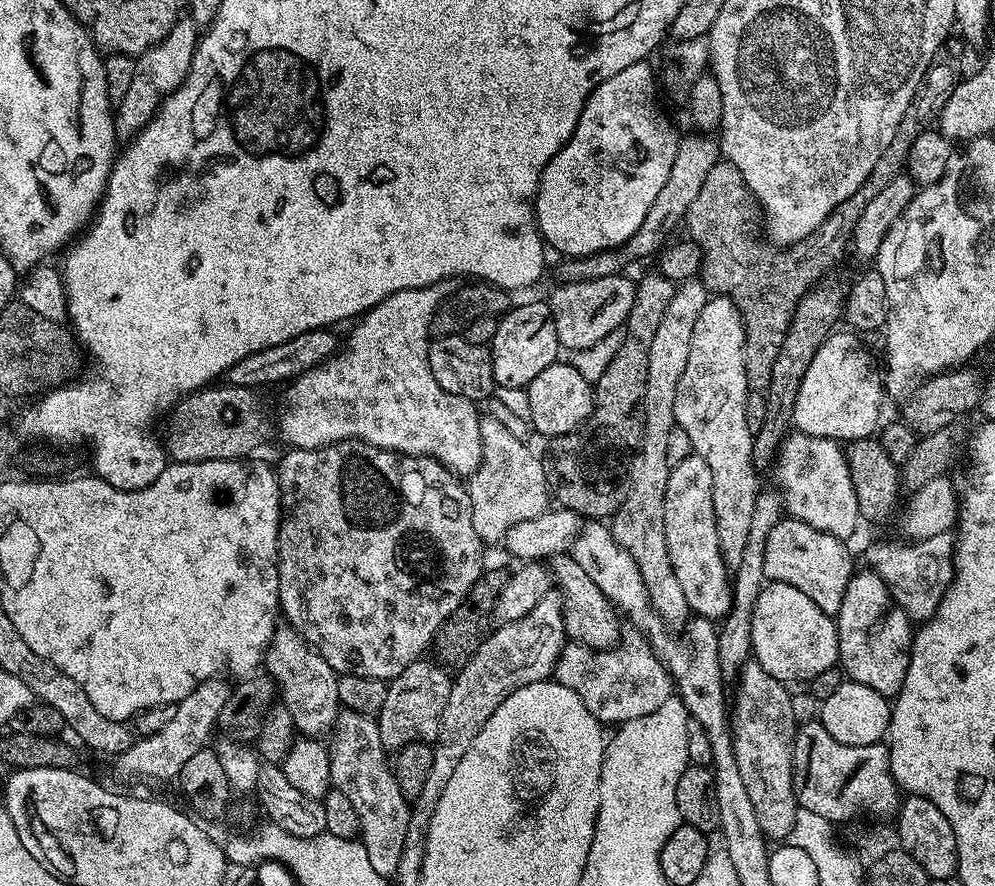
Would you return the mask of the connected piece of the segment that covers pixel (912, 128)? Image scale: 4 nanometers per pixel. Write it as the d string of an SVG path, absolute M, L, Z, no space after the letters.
M955 39L944 40L938 54L930 58L930 67L924 75L922 91L902 118L902 122L898 122L898 130L890 141L890 146L882 150L878 166L870 170L870 178L866 178L866 182L862 182L862 186L858 186L858 190L854 190L854 194L834 209L826 222L822 222L822 226L818 226L818 230L814 230L814 234L804 240L796 244L777 246L758 235L757 225L756 228L752 225L752 219L755 216L757 219L758 216L758 205L738 166L722 158L710 169L710 174L706 174L706 183L695 196L694 202L690 202L690 210L684 215L684 224L686 229L688 228L687 235L704 252L699 279L704 281L709 293L731 298L744 320L744 365L748 371L749 389L768 389L774 360L782 348L788 324L799 300L829 271L827 268L846 252L862 210L870 206L870 201L881 192L886 182L901 175L902 169L908 163L914 138L918 138L918 134L925 131L927 124L924 123L931 116L933 119L938 105L960 83L960 56L956 51L959 50L961 41Z

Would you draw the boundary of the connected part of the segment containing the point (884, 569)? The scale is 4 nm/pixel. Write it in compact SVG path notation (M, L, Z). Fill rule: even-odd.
M949 532L931 538L907 542L897 540L890 544L872 544L865 550L867 567L886 582L891 596L903 608L913 623L929 620L937 610L946 590L955 576L955 535Z

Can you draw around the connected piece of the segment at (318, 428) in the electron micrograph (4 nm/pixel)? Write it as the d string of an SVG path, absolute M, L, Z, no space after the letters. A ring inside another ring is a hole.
M447 283L431 284L390 294L351 325L352 333L339 351L295 377L287 385L280 420L278 416L278 436L285 440L285 445L314 450L339 440L364 440L406 456L430 456L461 478L475 474L482 458L482 412L476 409L477 401L442 390L428 361L432 323L435 320L437 323L438 313L450 292L448 287Z

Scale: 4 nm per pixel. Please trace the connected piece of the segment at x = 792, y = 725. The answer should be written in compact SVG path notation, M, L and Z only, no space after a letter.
M749 662L740 669L736 708L730 712L732 745L738 758L742 783L750 794L755 817L762 834L772 842L787 841L798 811L794 790L794 738L798 727L796 708L792 705L789 685L766 674L762 666Z

